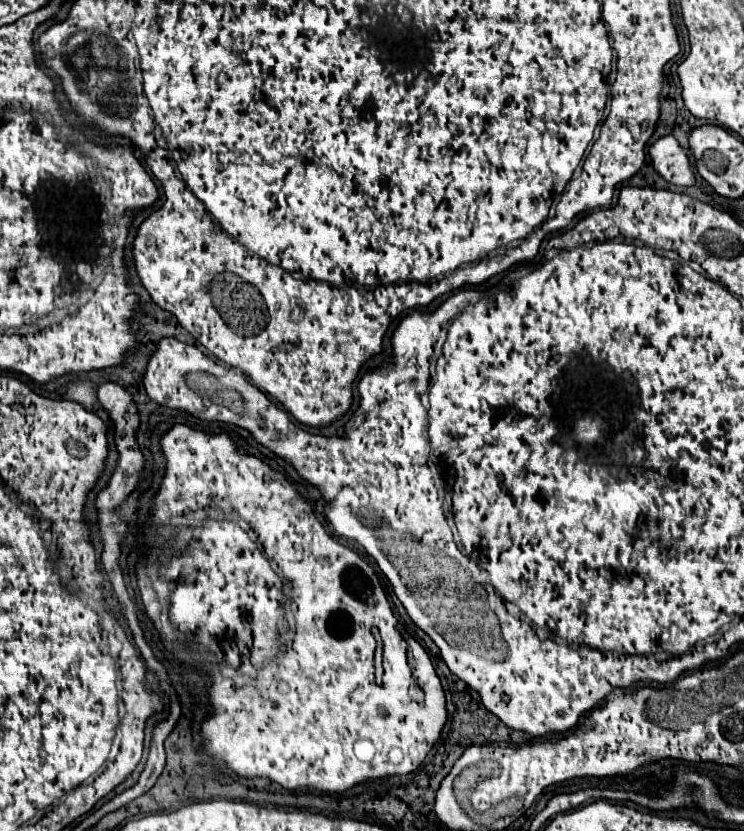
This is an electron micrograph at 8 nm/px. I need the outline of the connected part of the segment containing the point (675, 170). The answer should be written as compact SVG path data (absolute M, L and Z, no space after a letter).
M665 135L657 139L649 147L649 155L651 155L655 171L669 183L681 185L681 187L695 185L691 163L673 135Z

